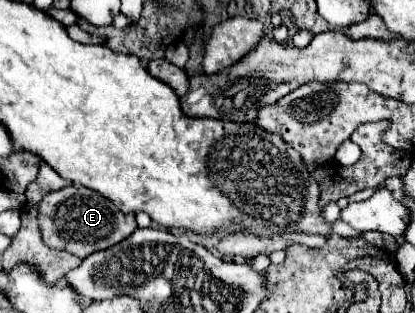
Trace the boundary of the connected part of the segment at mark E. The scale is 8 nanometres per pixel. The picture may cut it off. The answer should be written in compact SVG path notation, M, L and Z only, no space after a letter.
M70 185L60 191L46 193L38 203L38 223L42 239L50 249L62 249L80 259L94 251L116 245L138 227L134 213L122 213L116 205L112 205L110 199L80 185Z

